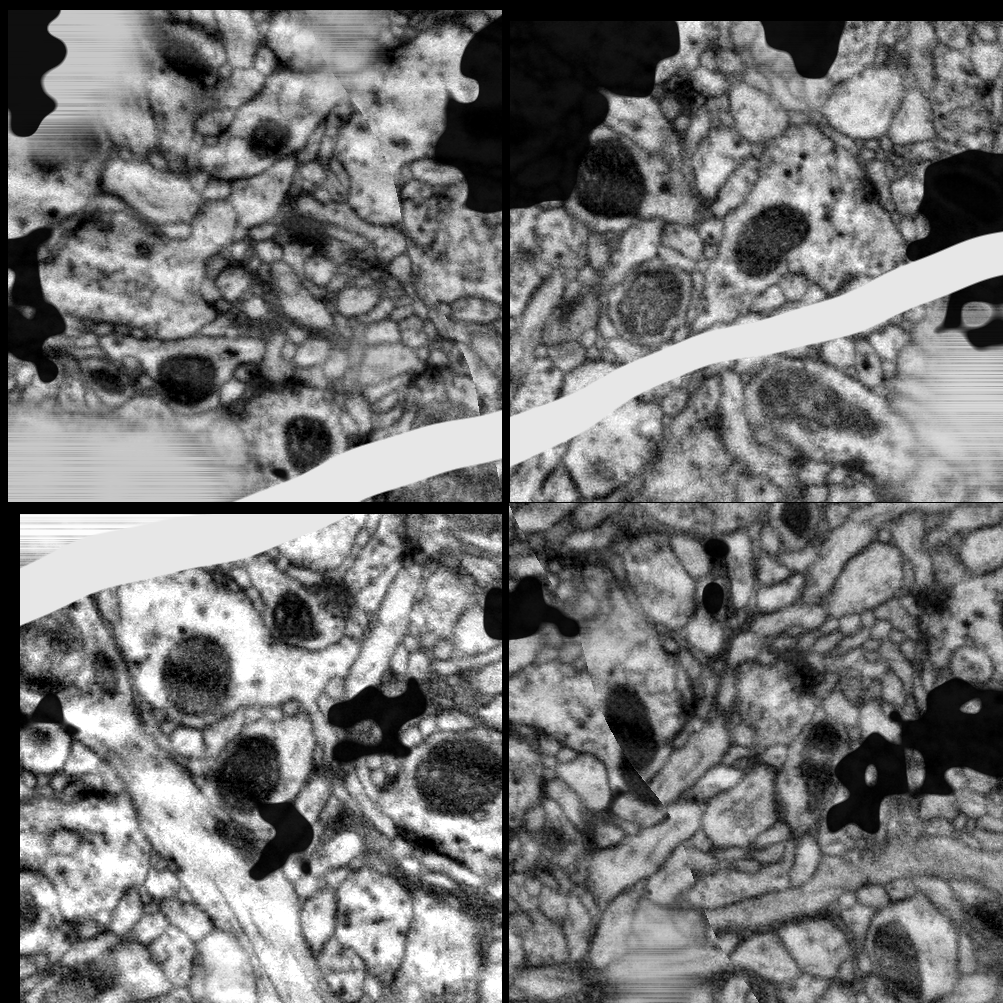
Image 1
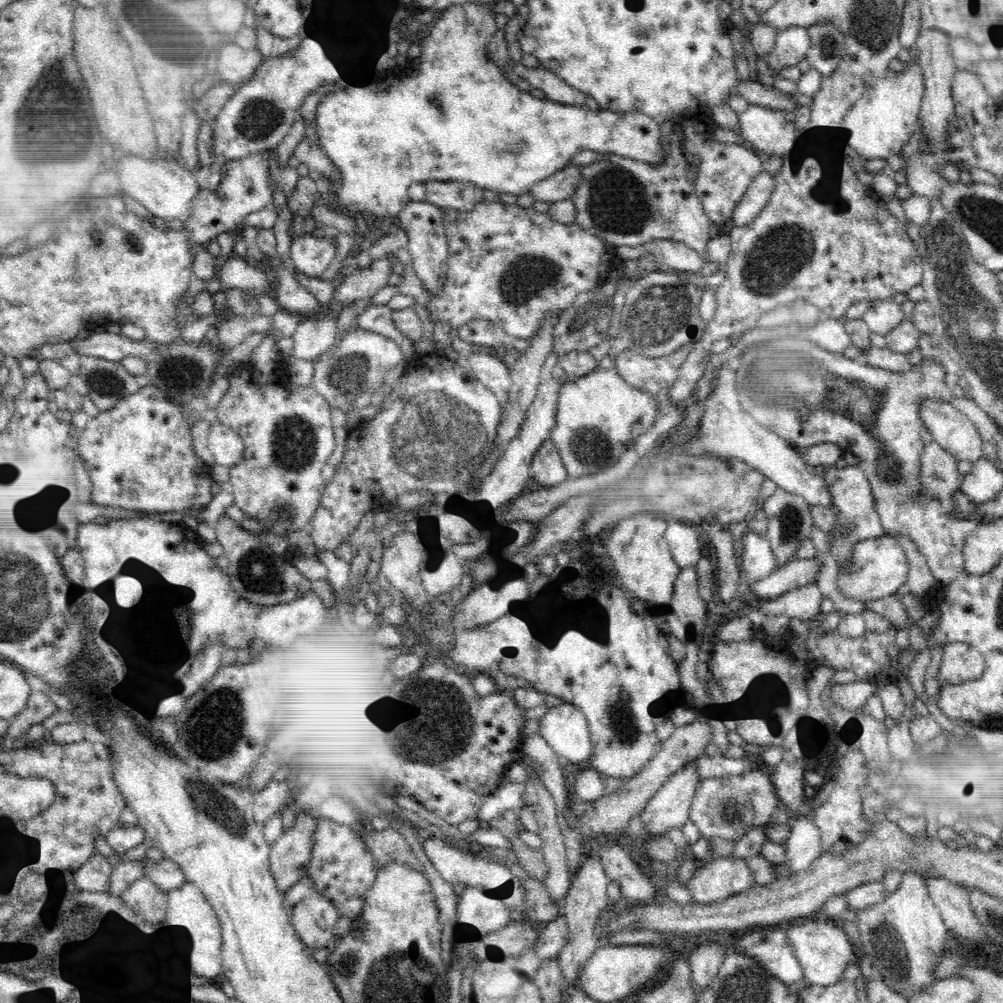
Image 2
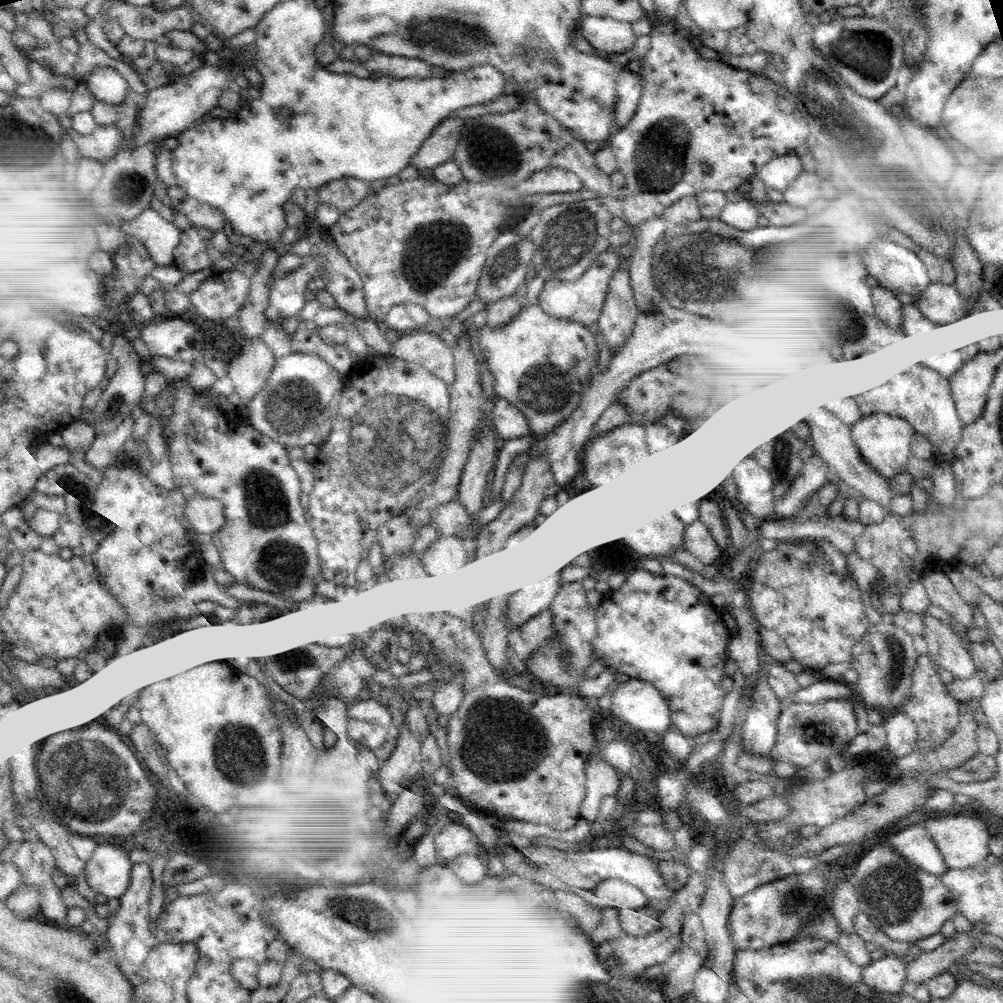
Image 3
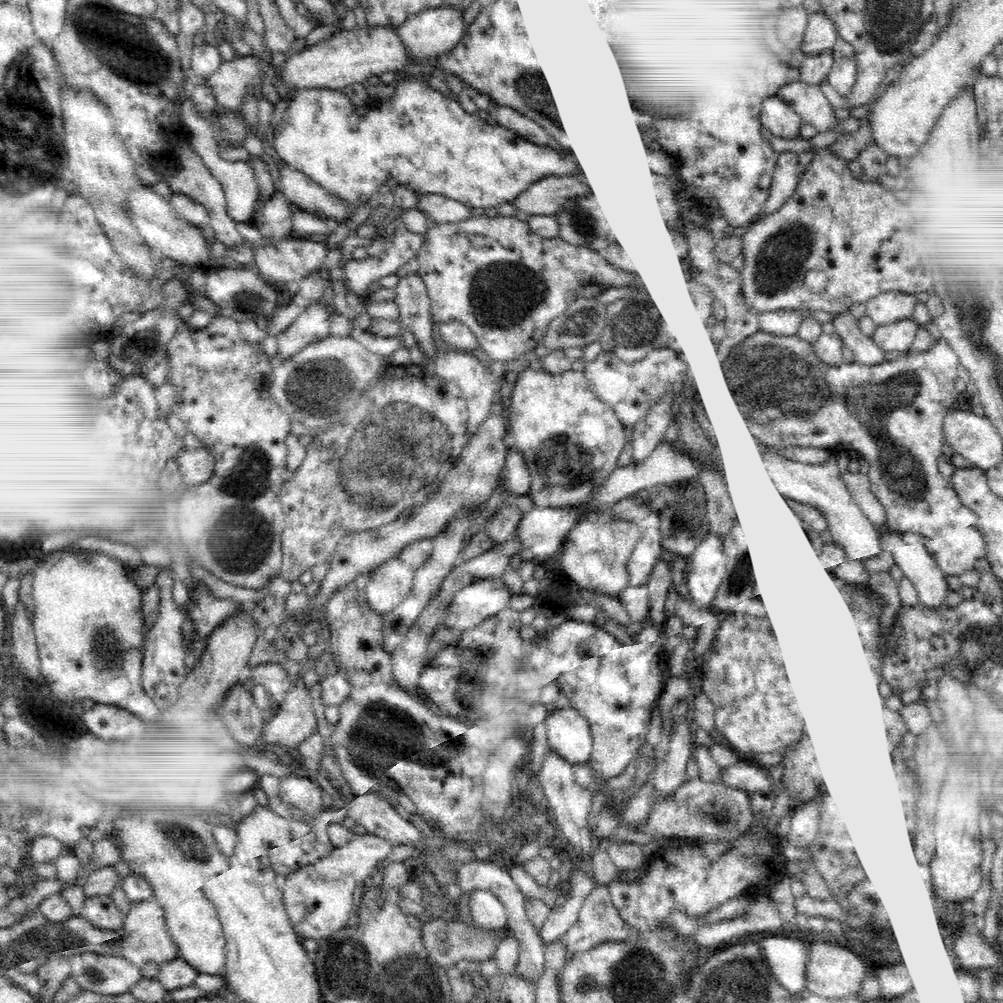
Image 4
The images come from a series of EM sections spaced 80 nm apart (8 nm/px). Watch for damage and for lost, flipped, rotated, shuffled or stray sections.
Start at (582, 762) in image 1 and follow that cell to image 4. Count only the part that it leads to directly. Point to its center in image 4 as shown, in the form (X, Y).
(567, 733)

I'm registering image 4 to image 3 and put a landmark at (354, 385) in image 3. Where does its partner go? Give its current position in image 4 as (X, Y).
(388, 384)

